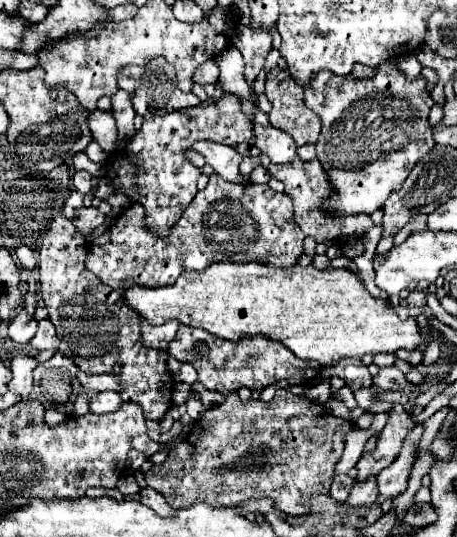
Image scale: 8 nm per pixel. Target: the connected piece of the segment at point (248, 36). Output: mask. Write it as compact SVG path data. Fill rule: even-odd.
M236 29L234 39L230 39L230 41L234 43L234 47L240 49L242 57L244 57L244 63L246 63L244 77L252 87L256 75L264 69L268 51L272 49L272 35L266 29L256 29L256 31Z

